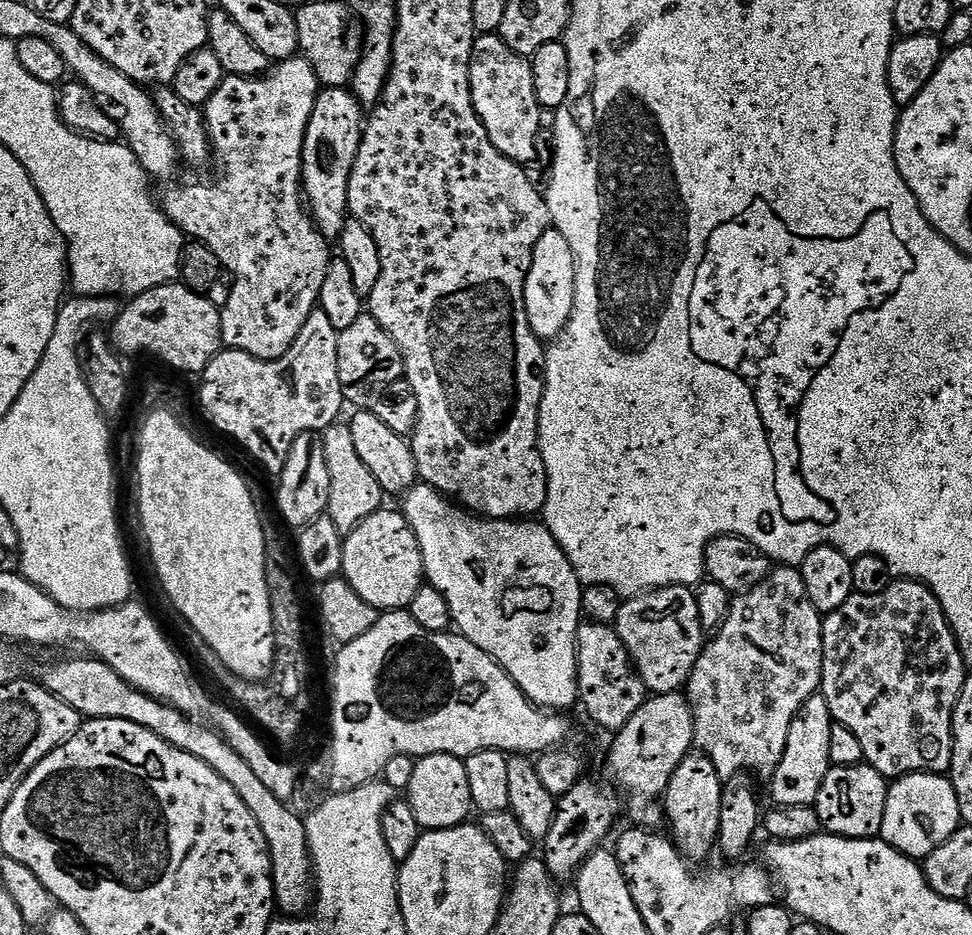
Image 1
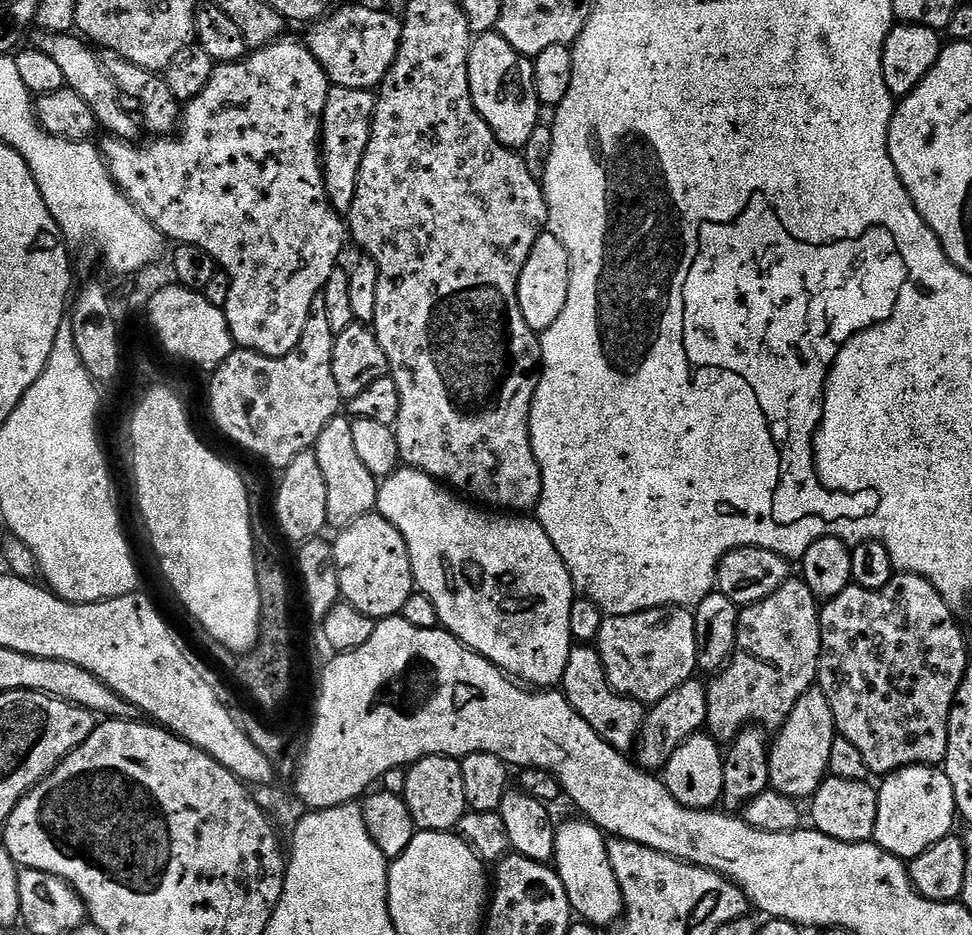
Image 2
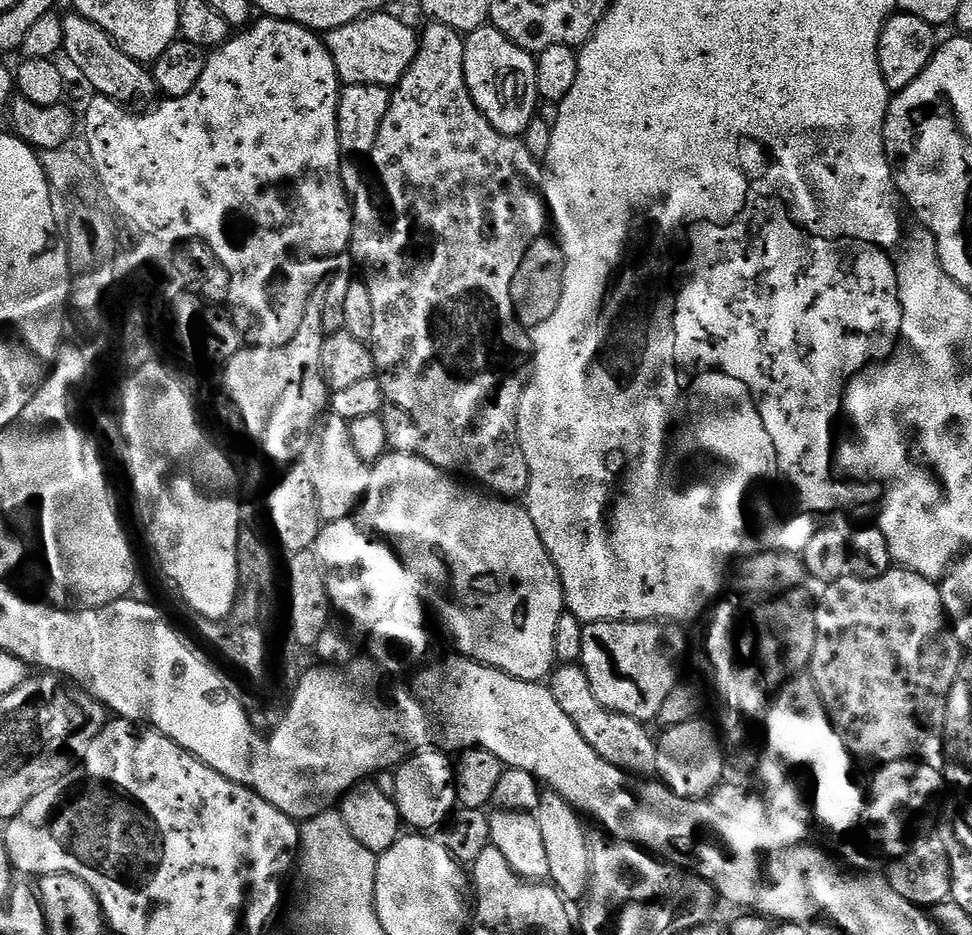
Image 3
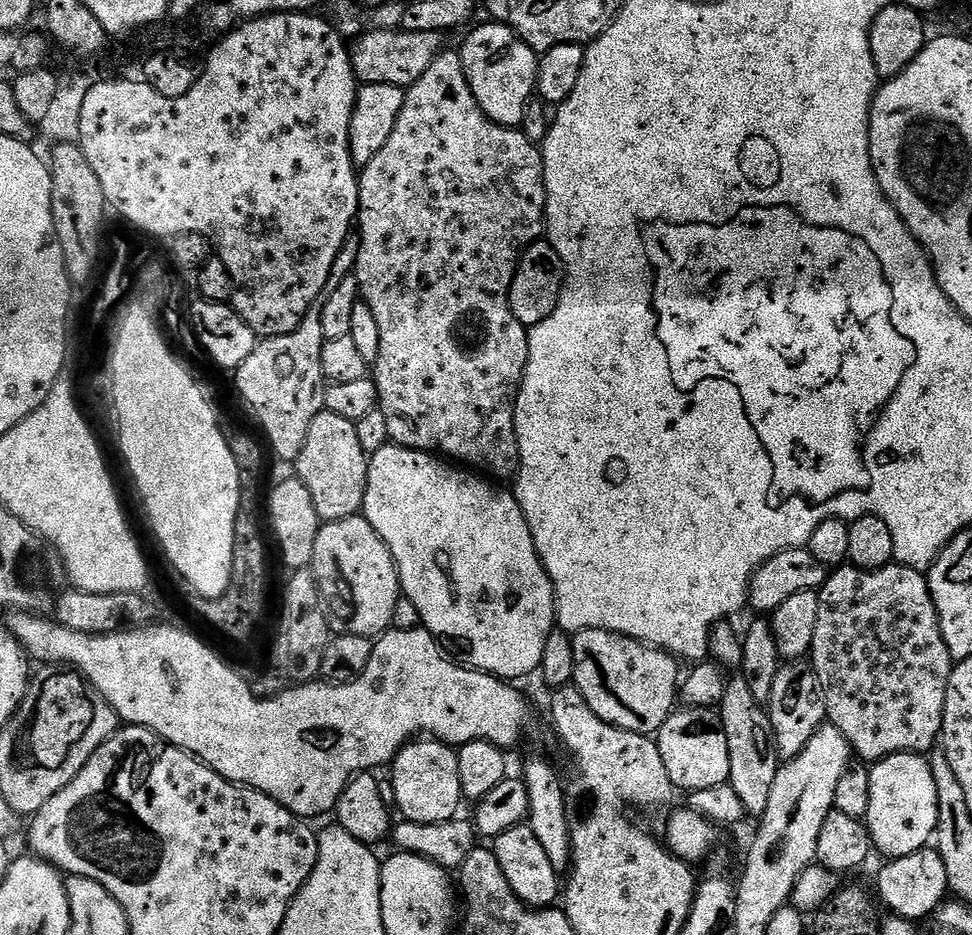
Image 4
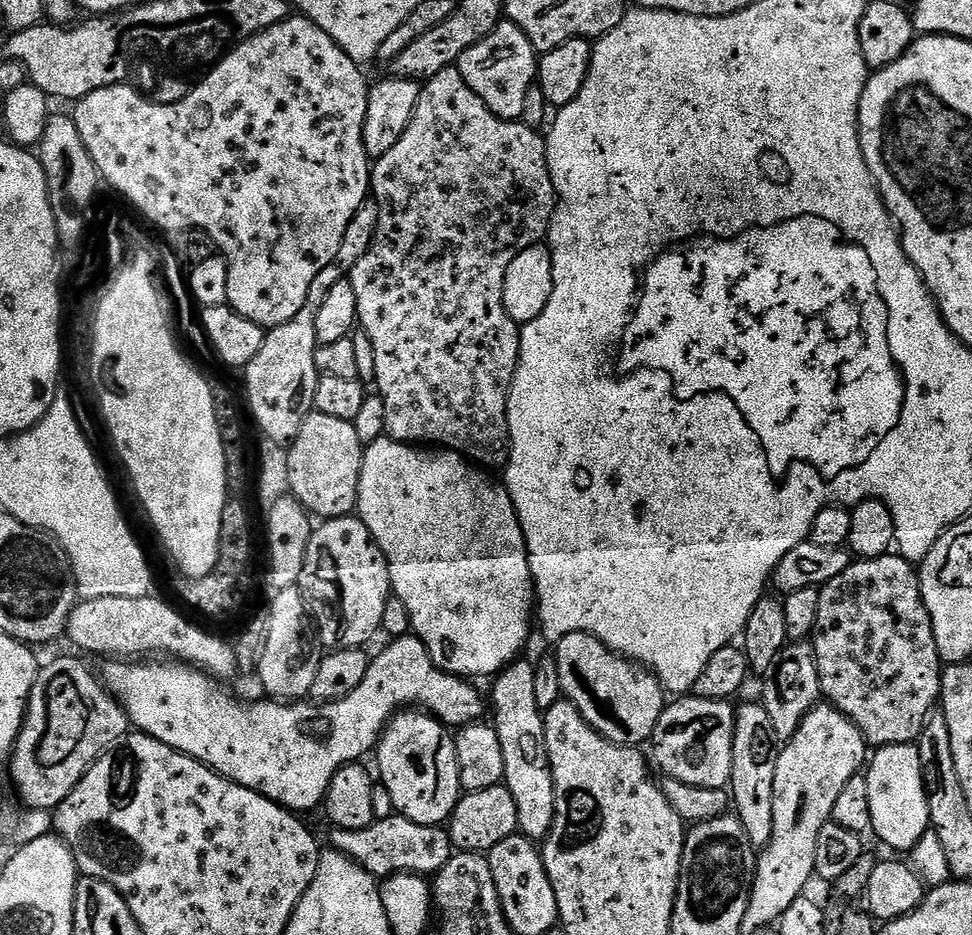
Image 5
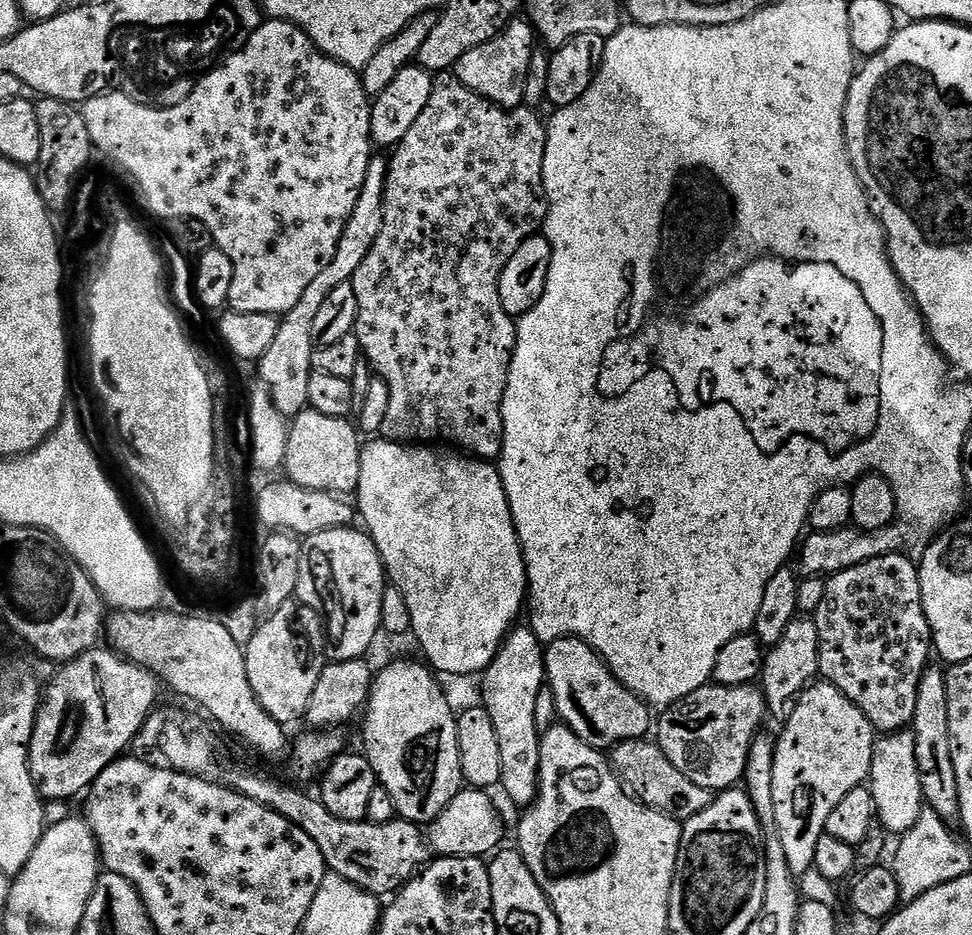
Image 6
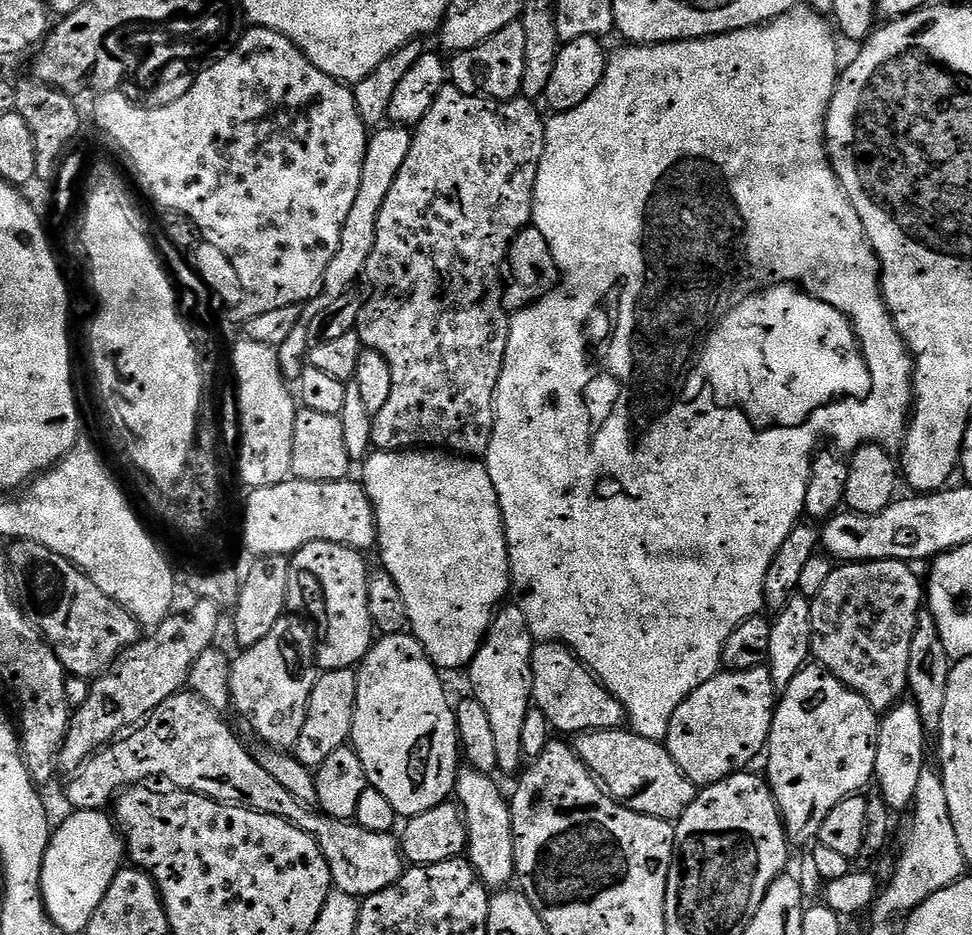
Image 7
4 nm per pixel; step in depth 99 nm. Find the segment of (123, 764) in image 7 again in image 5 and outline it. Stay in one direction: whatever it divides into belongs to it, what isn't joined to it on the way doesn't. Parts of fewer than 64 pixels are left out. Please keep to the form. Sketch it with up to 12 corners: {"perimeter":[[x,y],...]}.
{"perimeter":[[399,814],[336,828],[331,847],[371,876],[432,878],[454,855],[447,827]]}

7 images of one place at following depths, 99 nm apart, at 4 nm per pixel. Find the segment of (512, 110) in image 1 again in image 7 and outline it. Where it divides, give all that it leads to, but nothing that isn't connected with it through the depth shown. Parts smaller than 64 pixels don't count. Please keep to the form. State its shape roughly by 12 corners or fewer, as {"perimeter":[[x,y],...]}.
{"perimeter":[[520,22],[450,60],[455,88],[486,100],[519,97]]}

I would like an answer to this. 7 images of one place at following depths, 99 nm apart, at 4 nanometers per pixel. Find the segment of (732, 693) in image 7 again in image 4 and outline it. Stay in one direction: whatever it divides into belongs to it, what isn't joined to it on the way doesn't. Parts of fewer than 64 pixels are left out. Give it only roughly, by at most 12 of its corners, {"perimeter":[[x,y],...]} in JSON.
{"perimeter":[[681,707],[654,739],[677,789],[728,783],[719,711]]}

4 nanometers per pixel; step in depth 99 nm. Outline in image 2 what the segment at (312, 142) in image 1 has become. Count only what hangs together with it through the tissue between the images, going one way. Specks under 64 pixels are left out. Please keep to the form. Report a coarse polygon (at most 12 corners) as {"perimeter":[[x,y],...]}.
{"perimeter":[[329,87],[320,119],[326,192],[347,214],[376,113],[375,91]]}

